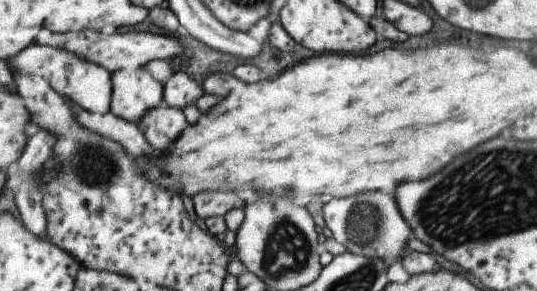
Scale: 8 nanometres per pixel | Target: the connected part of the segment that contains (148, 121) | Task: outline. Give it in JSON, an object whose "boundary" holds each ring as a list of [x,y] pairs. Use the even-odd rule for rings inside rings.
{"boundary":[[[163,103],[148,109],[148,113],[140,117],[137,126],[154,149],[168,153],[168,149],[186,129],[186,119],[182,109]]]}

